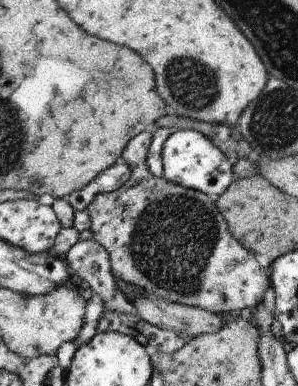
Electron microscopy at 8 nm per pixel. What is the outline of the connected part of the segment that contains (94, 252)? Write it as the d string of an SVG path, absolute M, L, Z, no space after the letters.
M78 240L65 255L66 263L74 268L74 275L90 285L90 293L98 294L103 301L103 314L137 315L137 307L127 300L111 271L106 248L96 240Z

